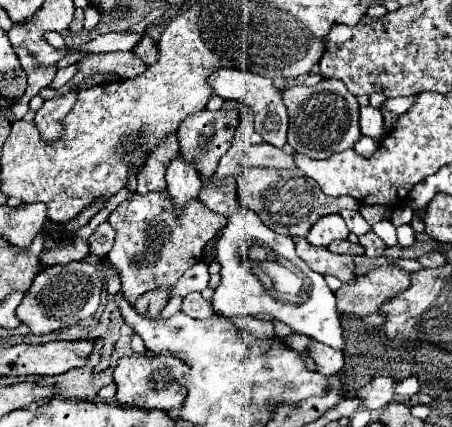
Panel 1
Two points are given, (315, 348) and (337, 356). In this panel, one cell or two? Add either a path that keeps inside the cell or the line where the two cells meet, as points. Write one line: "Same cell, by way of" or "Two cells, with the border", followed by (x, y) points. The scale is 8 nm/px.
Same cell, by way of (333, 363)

